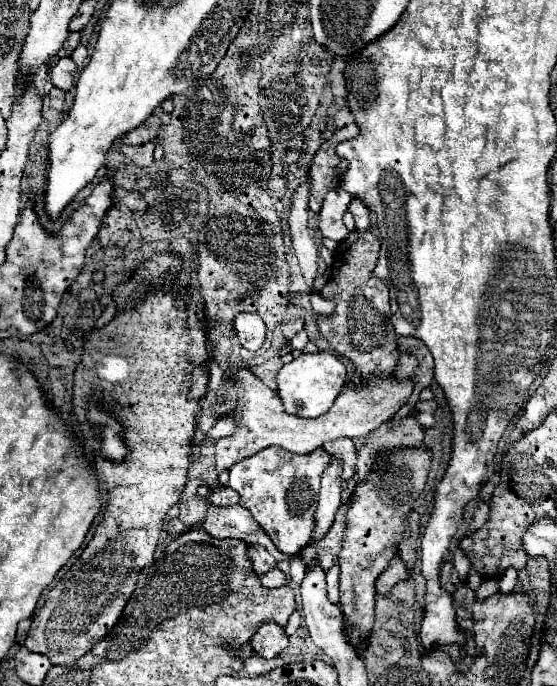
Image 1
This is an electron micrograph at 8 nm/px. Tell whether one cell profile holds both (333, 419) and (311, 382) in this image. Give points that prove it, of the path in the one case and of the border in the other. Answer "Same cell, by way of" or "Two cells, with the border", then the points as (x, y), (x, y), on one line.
Two cells, with the border (276, 389), (288, 414), (310, 419), (326, 414), (328, 410), (332, 409), (338, 394), (347, 385), (348, 380)

